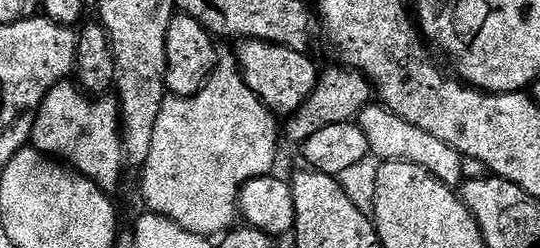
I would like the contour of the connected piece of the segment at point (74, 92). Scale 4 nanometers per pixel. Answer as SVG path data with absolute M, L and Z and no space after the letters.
M61 82L54 85L40 107L35 109L31 147L46 157L71 166L86 179L97 184L104 193L114 193L124 176L123 143L125 144L122 139L120 105L111 95L93 98L75 83Z

